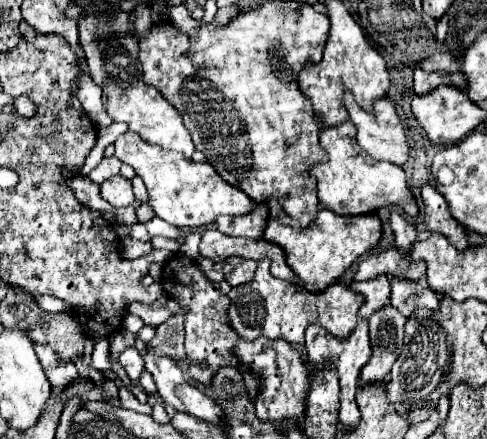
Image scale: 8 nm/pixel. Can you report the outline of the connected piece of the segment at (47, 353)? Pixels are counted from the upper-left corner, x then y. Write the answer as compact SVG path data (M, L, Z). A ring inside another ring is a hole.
M34 344L36 354L40 358L42 368L48 374L48 380L52 384L52 394L58 396L60 392L64 392L68 386L72 386L78 380L78 370L74 364L70 362L60 362L56 352L50 346L42 346L42 344Z

